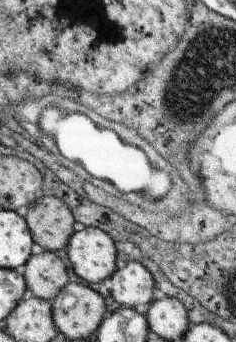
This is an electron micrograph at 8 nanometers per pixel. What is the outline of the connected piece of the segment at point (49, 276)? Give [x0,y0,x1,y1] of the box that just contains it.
[24,251,69,300]

